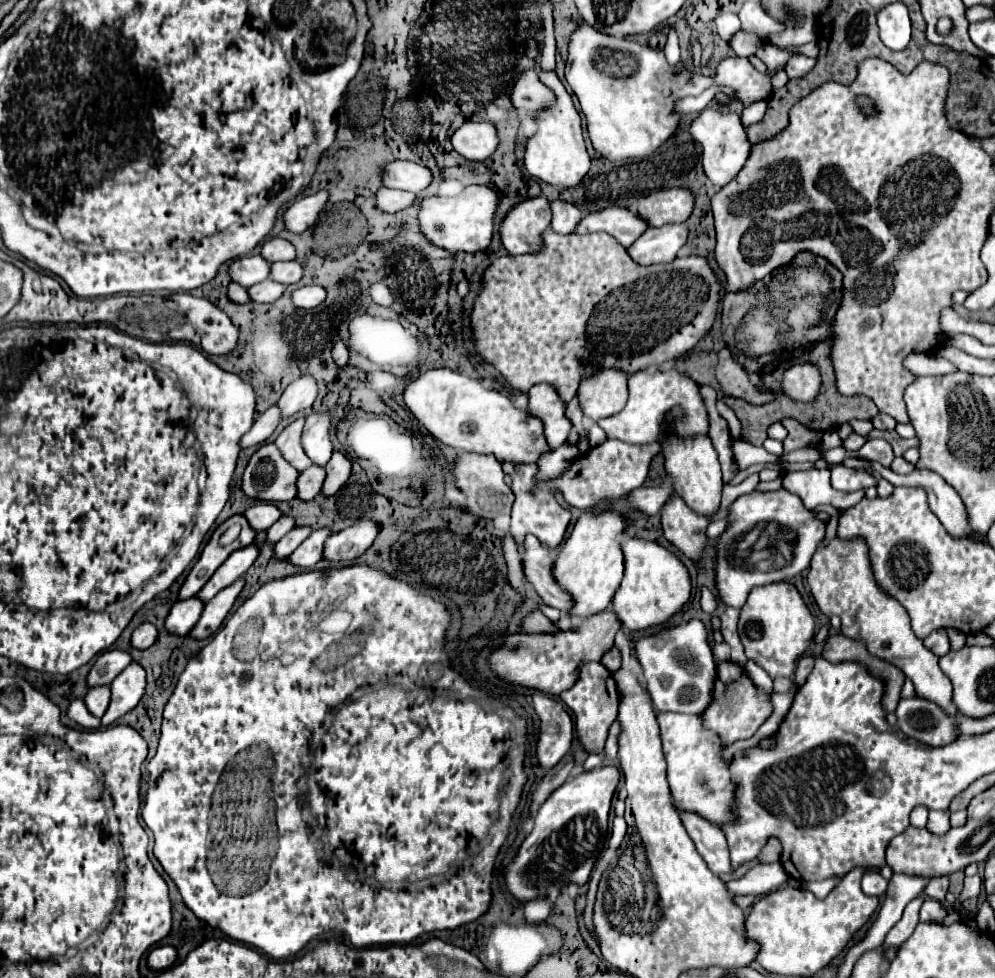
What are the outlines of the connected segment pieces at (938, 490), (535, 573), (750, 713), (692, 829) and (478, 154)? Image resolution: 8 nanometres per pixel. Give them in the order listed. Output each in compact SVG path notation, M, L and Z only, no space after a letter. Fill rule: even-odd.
M862 460L869 462L875 473L890 481L895 487L908 485L924 489L928 493L928 507L940 519L948 533L956 537L968 537L972 533L972 529L966 523L966 509L962 505L962 499L956 491L952 491L952 487L948 487L948 483L944 483L940 475L932 473L930 469L916 469L909 475L898 475L878 462Z
M526 535L520 555L522 555L524 577L536 589L540 599L546 605L556 607L564 615L568 615L568 607L572 607L572 599L568 599L568 595L564 595L564 591L560 591L560 587L552 583L550 549L542 545L534 535Z
M722 661L716 667L716 681L714 681L714 691L712 691L712 701L710 705L702 711L702 721L704 727L714 731L720 737L722 745L736 743L738 739L750 739L754 731L772 715L772 693L766 693L760 689L744 671L734 661Z
M678 809L678 813L680 813L680 819L682 819L690 839L694 841L698 853L708 863L710 871L714 871L716 875L730 873L728 845L726 845L726 837L724 837L722 829L716 827L714 823L706 821L704 817L700 817L694 811Z
M468 121L454 131L450 143L454 151L464 159L484 161L494 153L498 139L496 139L496 129L490 123Z

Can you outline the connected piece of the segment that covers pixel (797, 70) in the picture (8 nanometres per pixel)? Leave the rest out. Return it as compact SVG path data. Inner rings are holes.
M796 55L786 63L786 75L792 77L804 77L812 67L814 67L814 59L812 57L804 57L804 55Z

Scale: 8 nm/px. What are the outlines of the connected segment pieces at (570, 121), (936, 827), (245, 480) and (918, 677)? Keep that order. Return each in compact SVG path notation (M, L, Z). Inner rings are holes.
M536 65L536 73L538 73L540 81L548 89L554 91L556 101L552 105L542 107L540 111L536 111L538 129L526 141L526 153L524 153L526 169L528 169L530 177L542 179L542 181L546 181L550 185L558 185L558 187L578 185L580 179L590 169L590 155L588 155L586 145L584 145L582 127L580 127L580 115L576 113L574 103L572 103L572 97L566 91L566 87L562 85L562 81L558 79L556 71L544 71L540 65Z
M930 811L930 815L928 815L928 831L932 831L932 833L944 833L944 831L948 831L948 827L950 827L950 823L948 823L948 811Z
M266 443L248 461L242 475L242 493L256 501L290 501L296 495L296 475L298 473L280 459L274 443Z
M834 535L828 545L824 545L822 539L810 561L808 585L818 609L826 617L838 615L842 619L844 637L862 641L870 655L892 663L914 683L916 697L928 699L936 703L946 715L956 717L958 709L952 701L952 683L940 671L938 655L926 649L922 641L914 635L906 609L900 607L900 603L892 599L892 595L886 595L884 589L880 589L880 585L876 583L864 537L840 539L838 535ZM844 553L850 553L850 557L844 559Z

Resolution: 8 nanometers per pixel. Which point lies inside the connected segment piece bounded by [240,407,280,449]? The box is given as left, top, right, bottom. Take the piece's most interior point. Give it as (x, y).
(264, 426)

